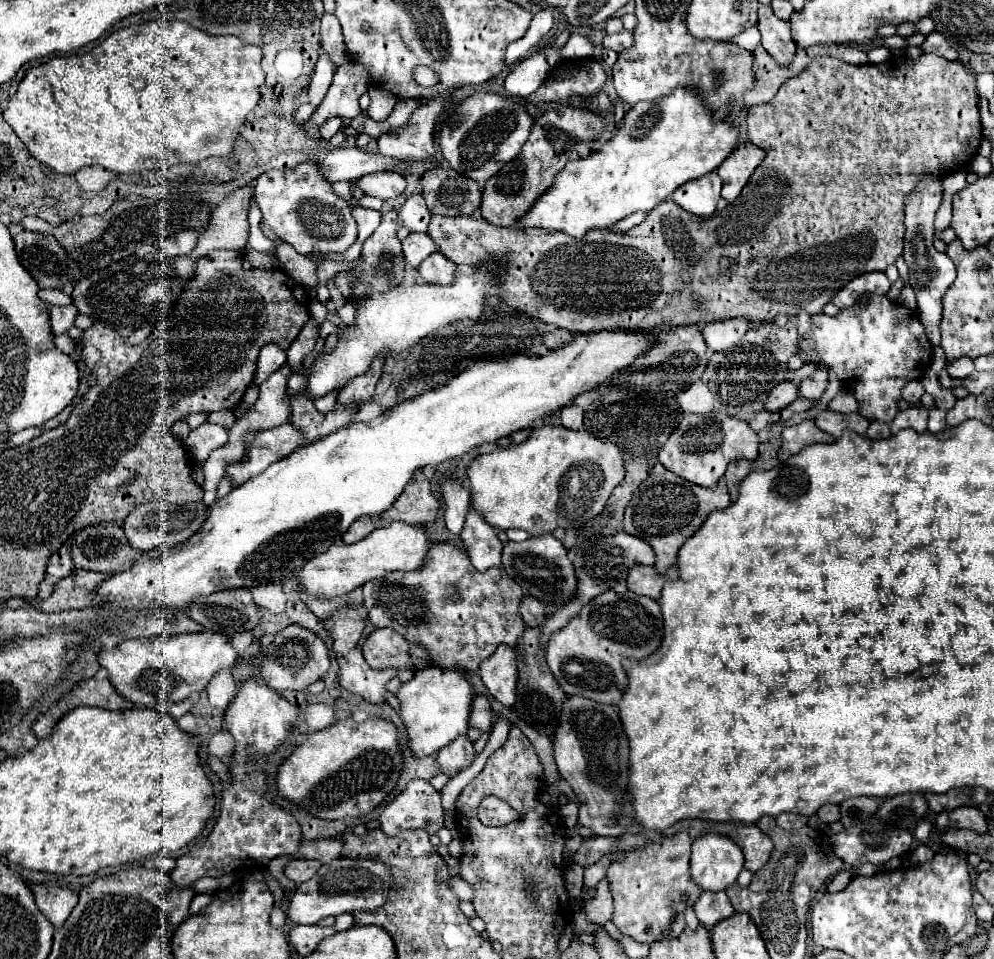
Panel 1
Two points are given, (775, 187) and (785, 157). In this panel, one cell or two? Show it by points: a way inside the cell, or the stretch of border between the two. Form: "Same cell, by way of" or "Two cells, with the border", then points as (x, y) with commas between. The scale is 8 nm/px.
Same cell, by way of (780, 173)

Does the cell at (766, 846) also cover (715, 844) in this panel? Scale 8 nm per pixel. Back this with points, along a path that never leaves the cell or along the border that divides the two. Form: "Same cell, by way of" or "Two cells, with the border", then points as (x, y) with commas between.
Two cells, with the border (722, 835), (727, 836), (728, 838), (730, 838), (730, 840), (733, 840), (740, 847), (740, 850), (742, 850), (742, 852), (744, 853), (744, 868)

